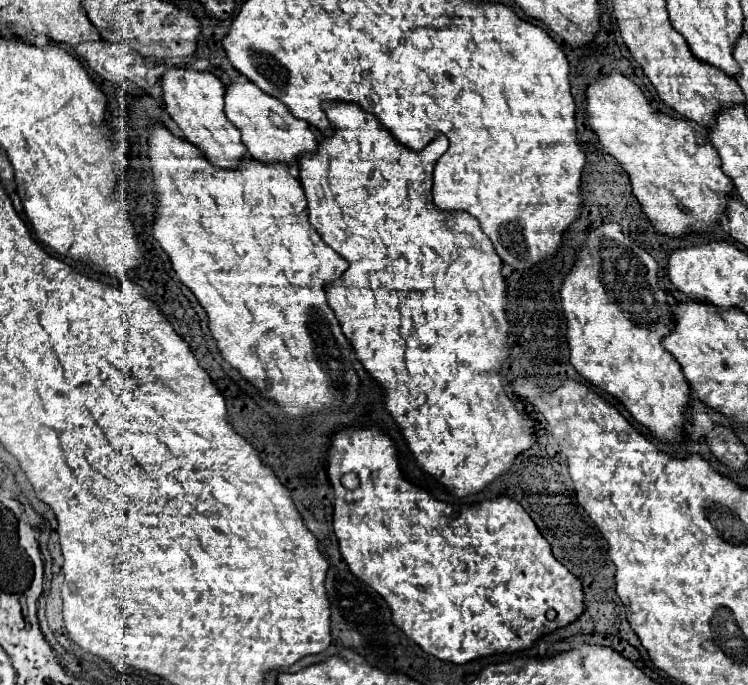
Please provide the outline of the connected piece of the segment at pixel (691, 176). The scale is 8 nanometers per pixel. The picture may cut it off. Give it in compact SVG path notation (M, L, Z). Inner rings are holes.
M612 70L602 78L590 82L584 94L586 120L598 136L602 148L618 160L628 172L632 192L638 198L644 214L652 220L658 232L668 236L682 236L686 232L706 232L726 212L726 194L732 192L732 180L722 172L720 158L708 140L708 130L686 118L672 118L652 110L640 86L628 80L620 70Z

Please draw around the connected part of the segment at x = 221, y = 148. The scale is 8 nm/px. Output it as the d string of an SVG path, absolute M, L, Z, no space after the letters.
M178 66L166 70L160 84L166 112L184 132L186 140L200 146L202 152L208 152L208 160L220 168L236 168L240 160L246 158L246 148L240 140L238 128L232 126L224 116L224 84L220 78L216 78L212 72L198 72L186 66Z

